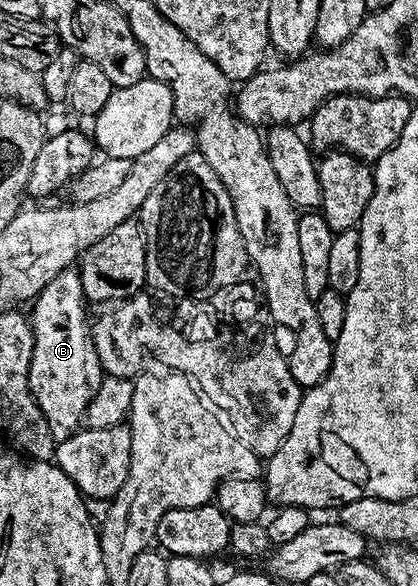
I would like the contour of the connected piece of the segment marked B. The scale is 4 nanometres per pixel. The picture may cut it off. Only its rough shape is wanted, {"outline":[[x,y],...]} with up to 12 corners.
{"outline":[[78,271],[30,308],[29,386],[58,442],[105,375]]}

